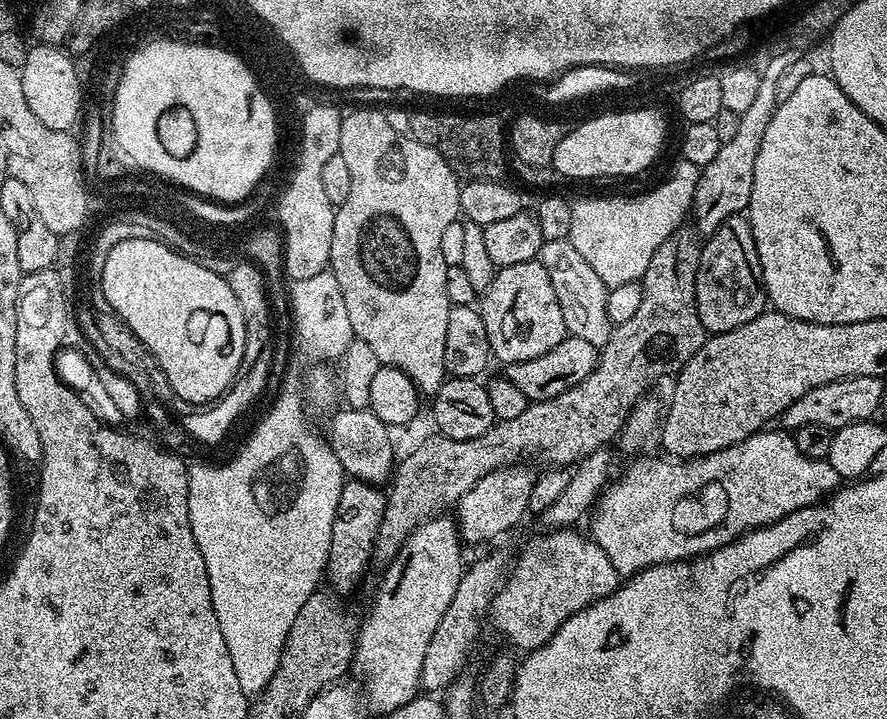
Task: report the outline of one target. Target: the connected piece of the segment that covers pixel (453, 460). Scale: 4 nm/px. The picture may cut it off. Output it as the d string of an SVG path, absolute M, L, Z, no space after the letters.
M681 226L668 235L666 242L658 246L654 258L650 258L650 266L645 270L642 283L644 297L638 306L634 318L630 322L622 322L612 329L612 336L608 343L599 349L600 361L595 370L570 390L558 394L549 400L534 400L529 403L518 418L497 420L486 433L473 440L455 440L439 434L431 434L408 457L401 459L395 465L394 475L391 477L392 489L387 489L382 514L382 526L376 539L377 561L391 561L396 551L404 544L404 540L420 524L432 519L433 516L443 513L448 503L459 501L469 490L486 474L494 470L523 461L532 450L538 450L545 465L572 466L598 451L599 448L611 445L624 431L624 423L641 396L649 391L647 380L655 374L656 368L652 359L660 356L660 364L664 368L679 370L684 367L698 350L702 350L706 333L702 326L702 318L698 318L696 305L696 275L700 261L702 240L691 227Z

